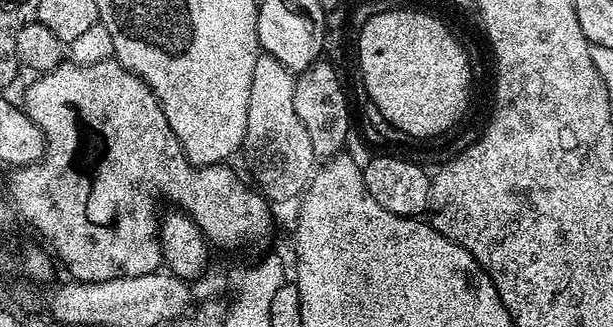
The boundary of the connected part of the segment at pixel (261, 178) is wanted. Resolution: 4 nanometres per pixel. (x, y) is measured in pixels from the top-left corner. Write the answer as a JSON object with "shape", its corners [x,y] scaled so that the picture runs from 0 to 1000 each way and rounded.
{"shape":[[[426,162],[419,174],[419,199],[413,199],[413,260],[406,272],[406,333],[403,336],[403,391],[396,422],[393,474],[403,483],[403,511],[409,520],[414,569],[421,575],[431,609],[444,624],[468,621],[486,612],[501,581],[501,563],[517,511],[511,468],[511,431],[504,431],[504,404],[485,358],[485,333],[478,333],[478,272],[481,245],[476,220],[458,199],[444,168]]]}

